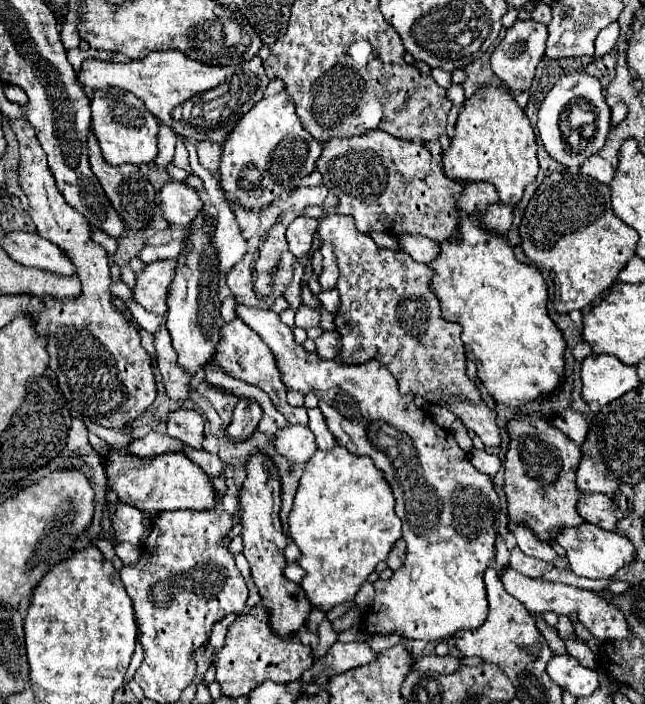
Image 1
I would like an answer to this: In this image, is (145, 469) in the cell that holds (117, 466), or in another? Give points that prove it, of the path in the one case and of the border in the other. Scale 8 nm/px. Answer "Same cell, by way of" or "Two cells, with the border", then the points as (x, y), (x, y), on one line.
Same cell, by way of (131, 465)

